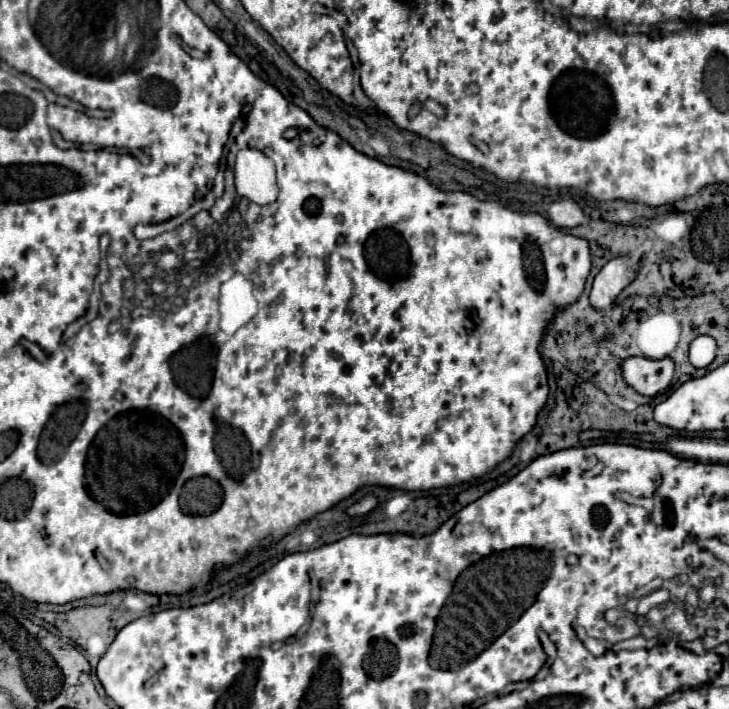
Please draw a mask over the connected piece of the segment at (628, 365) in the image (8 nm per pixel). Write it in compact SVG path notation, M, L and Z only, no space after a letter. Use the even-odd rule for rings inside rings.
M627 357L621 361L619 369L627 385L631 385L641 395L653 397L669 387L675 363L669 357L659 361L647 357Z

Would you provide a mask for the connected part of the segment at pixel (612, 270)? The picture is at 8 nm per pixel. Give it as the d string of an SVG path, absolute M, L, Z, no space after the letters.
M615 257L611 259L595 277L591 289L591 307L597 311L607 311L617 295L629 285L637 275L637 263L631 257Z

